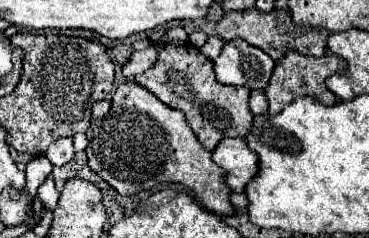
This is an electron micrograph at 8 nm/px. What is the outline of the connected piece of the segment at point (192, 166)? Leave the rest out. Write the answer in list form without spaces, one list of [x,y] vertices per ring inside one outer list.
[[[137,83],[119,85],[113,93],[111,111],[91,125],[91,133],[87,145],[89,167],[119,195],[133,195],[163,183],[179,183],[193,189],[209,211],[217,215],[235,213],[231,205],[233,191],[225,183],[223,169],[211,159],[211,151],[197,141],[183,113],[167,107],[145,87]]]

